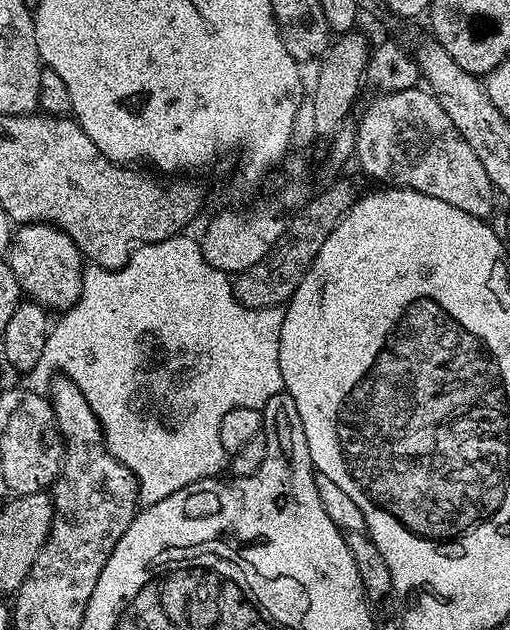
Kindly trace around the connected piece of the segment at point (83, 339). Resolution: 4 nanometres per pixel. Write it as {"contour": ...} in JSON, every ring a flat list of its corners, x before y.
{"contour":[[190,233,175,234,153,244,145,244,131,253,131,259,119,270,107,270,104,266,88,265,83,272,81,296,74,306,62,311,52,325,45,344,45,352,41,352,41,360,37,360,33,371,34,377,50,379,58,371,64,378,71,378,77,388,89,400,89,408,97,416,103,429,103,439,107,441,107,450,139,481,139,502,143,506,157,504,157,500,165,500,165,496,173,496,173,492,181,492,194,482,206,478,219,478,222,470,229,466,229,456,225,448,221,448,221,420,225,420,225,412,233,412,233,408,253,408,258,410,269,400,269,396,284,393,281,364,279,363,279,345,281,344,281,324,283,323,283,306,269,308,249,308,242,306,233,293,232,279,224,270,213,268,205,260,198,237,190,238]]}

